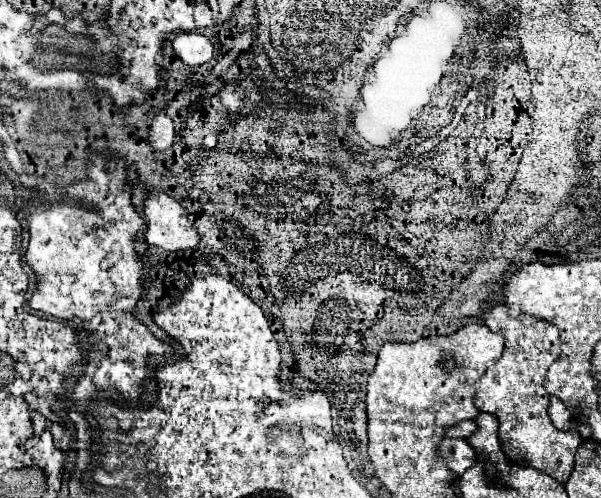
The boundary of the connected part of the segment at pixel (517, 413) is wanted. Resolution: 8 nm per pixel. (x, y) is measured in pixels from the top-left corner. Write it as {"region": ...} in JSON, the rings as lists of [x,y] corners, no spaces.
{"region":[[[497,305],[487,309],[485,325],[497,329],[505,337],[505,351],[499,361],[487,367],[487,373],[475,383],[475,405],[479,411],[499,417],[499,443],[501,449],[517,465],[535,467],[549,473],[557,481],[567,481],[581,437],[573,431],[559,431],[549,415],[549,393],[543,387],[547,369],[561,353],[561,337],[555,325],[519,311],[517,307]]]}

